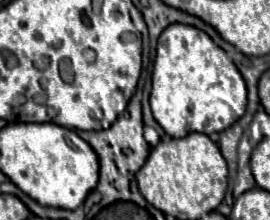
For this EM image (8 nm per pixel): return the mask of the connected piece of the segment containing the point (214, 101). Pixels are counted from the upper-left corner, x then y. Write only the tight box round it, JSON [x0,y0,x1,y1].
[150,25,247,137]

